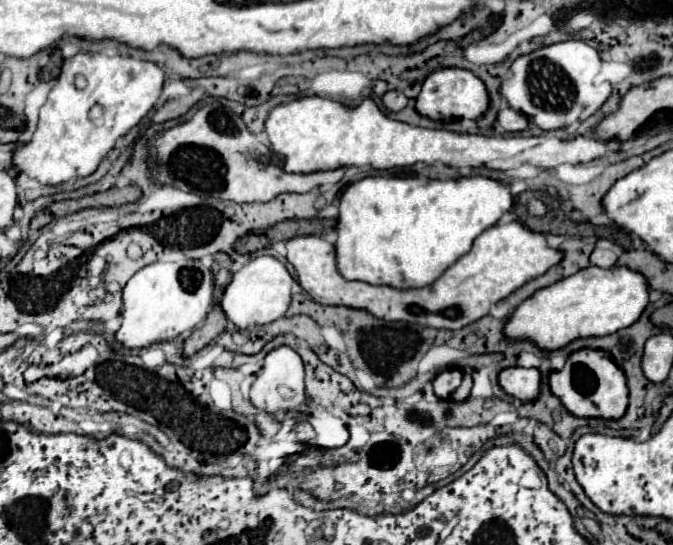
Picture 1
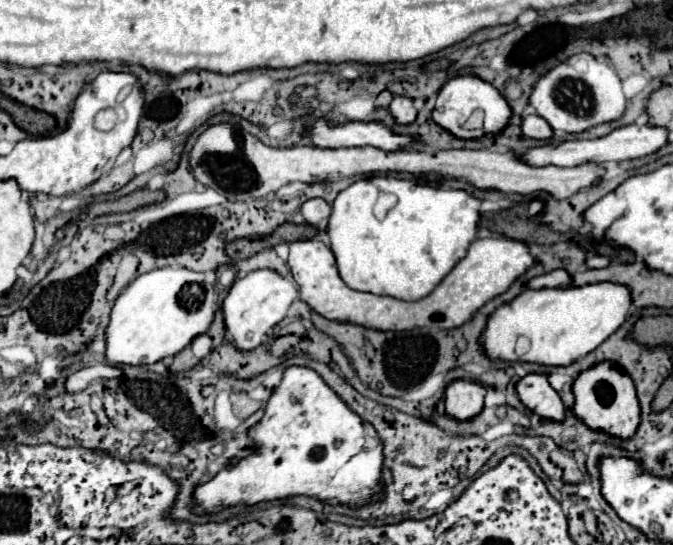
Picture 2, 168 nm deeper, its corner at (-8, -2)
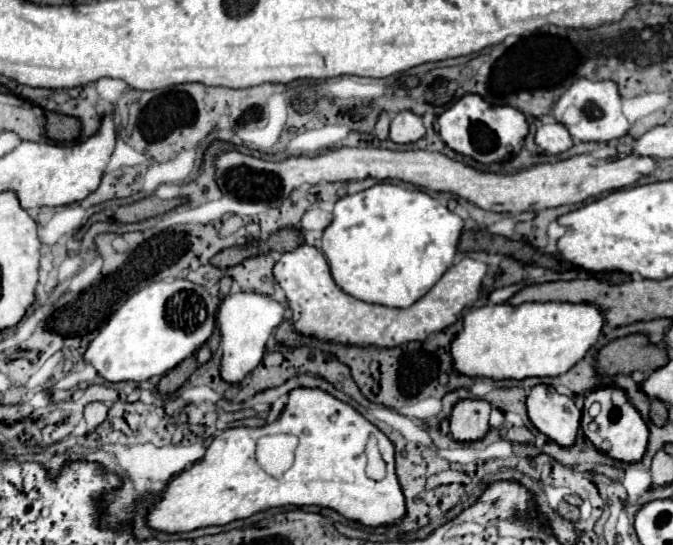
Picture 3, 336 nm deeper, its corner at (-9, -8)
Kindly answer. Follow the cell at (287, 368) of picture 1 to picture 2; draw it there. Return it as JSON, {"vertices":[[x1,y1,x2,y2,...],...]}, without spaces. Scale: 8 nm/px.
{"vertices":[[288,366,284,370,282,382,272,390,272,396,266,402,264,418,250,430,250,436,256,442,254,454,242,458,230,470,222,470,218,476,194,490,194,510,198,514,214,512,224,506,258,504,264,500,278,500,296,494,312,496,328,504,364,504,368,500,382,498,382,444,366,450,366,436,374,436,372,426,356,416,312,368]]}

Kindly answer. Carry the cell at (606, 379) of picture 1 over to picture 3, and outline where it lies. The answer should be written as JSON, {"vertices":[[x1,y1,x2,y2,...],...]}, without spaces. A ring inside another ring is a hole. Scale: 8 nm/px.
{"vertices":[[613,386,601,388,601,390,591,392,585,398,585,412,583,412,581,428,583,428,585,436,593,442,593,446,597,446,597,450,601,450,603,454,607,454,613,460,641,462,641,458,645,456,647,440,649,440,649,428,643,422,643,418,639,416,639,412,629,404,625,392,619,388,613,388],[593,404,599,404,599,414,595,414,595,416,589,414,589,408]]}

